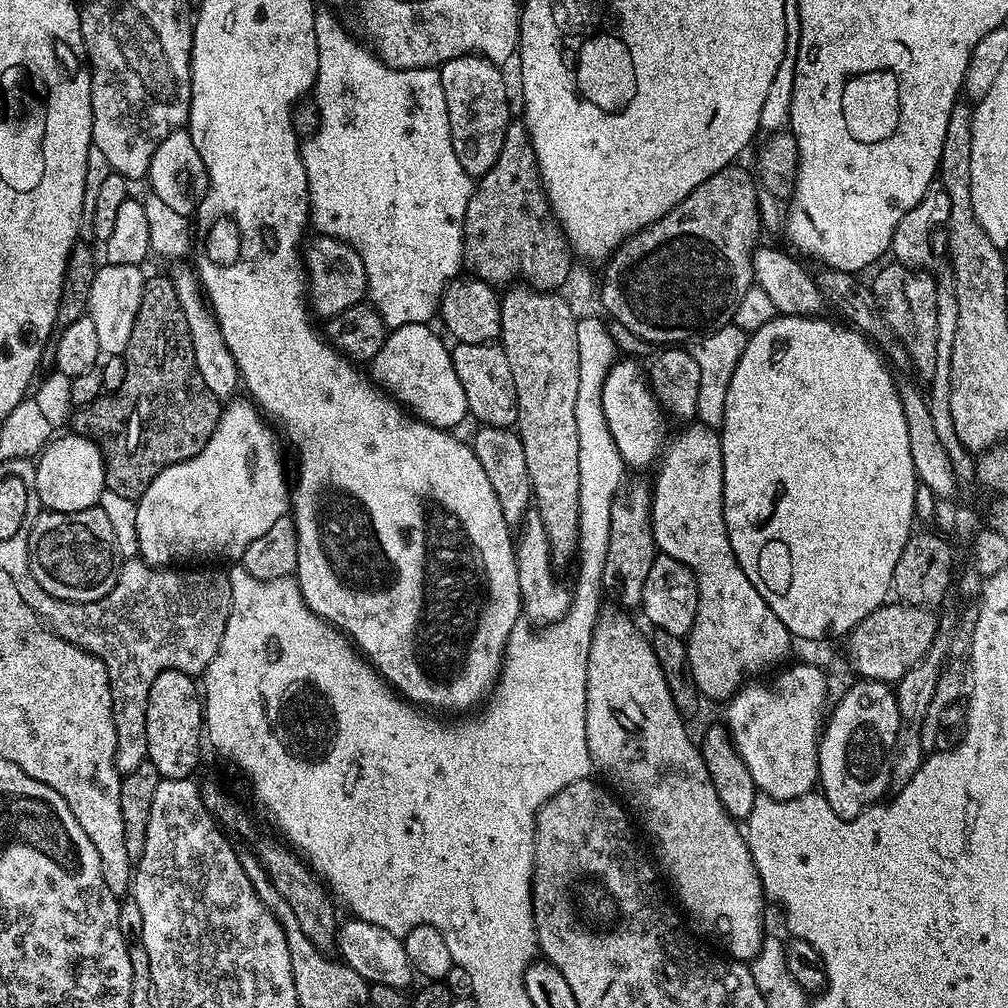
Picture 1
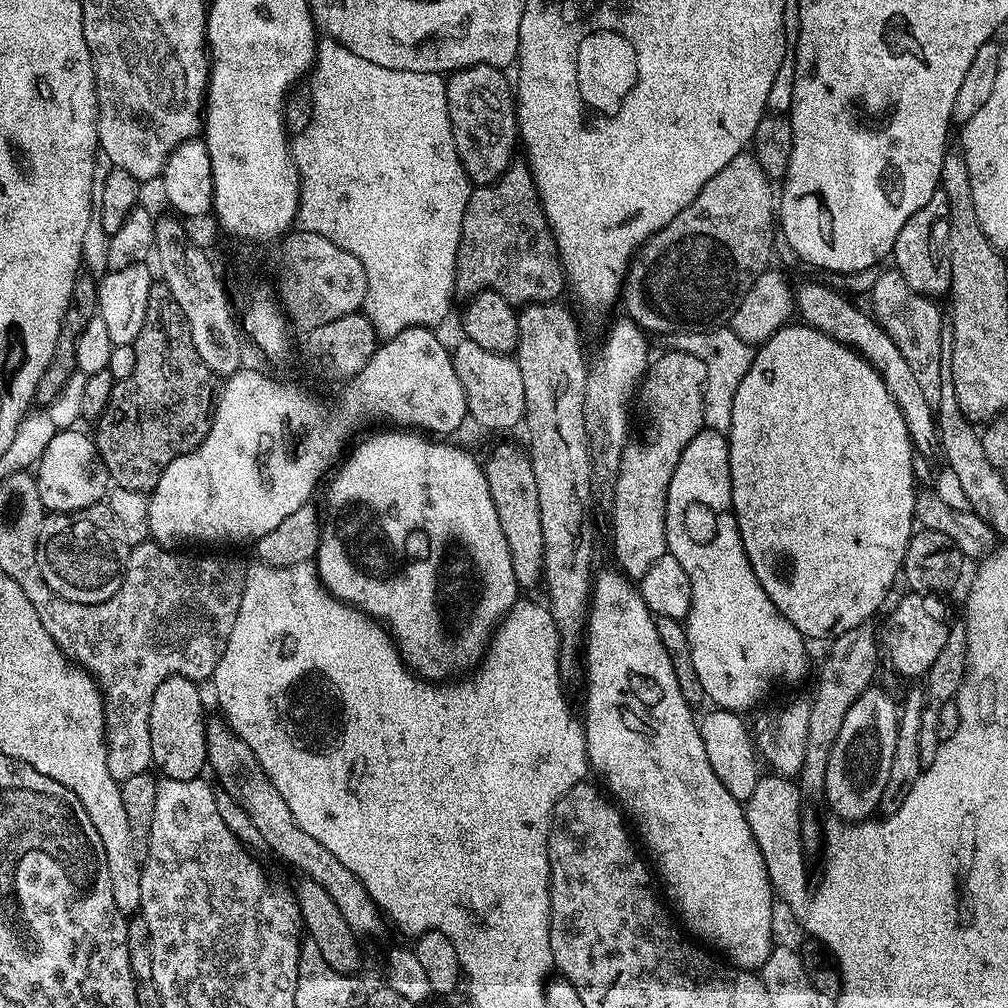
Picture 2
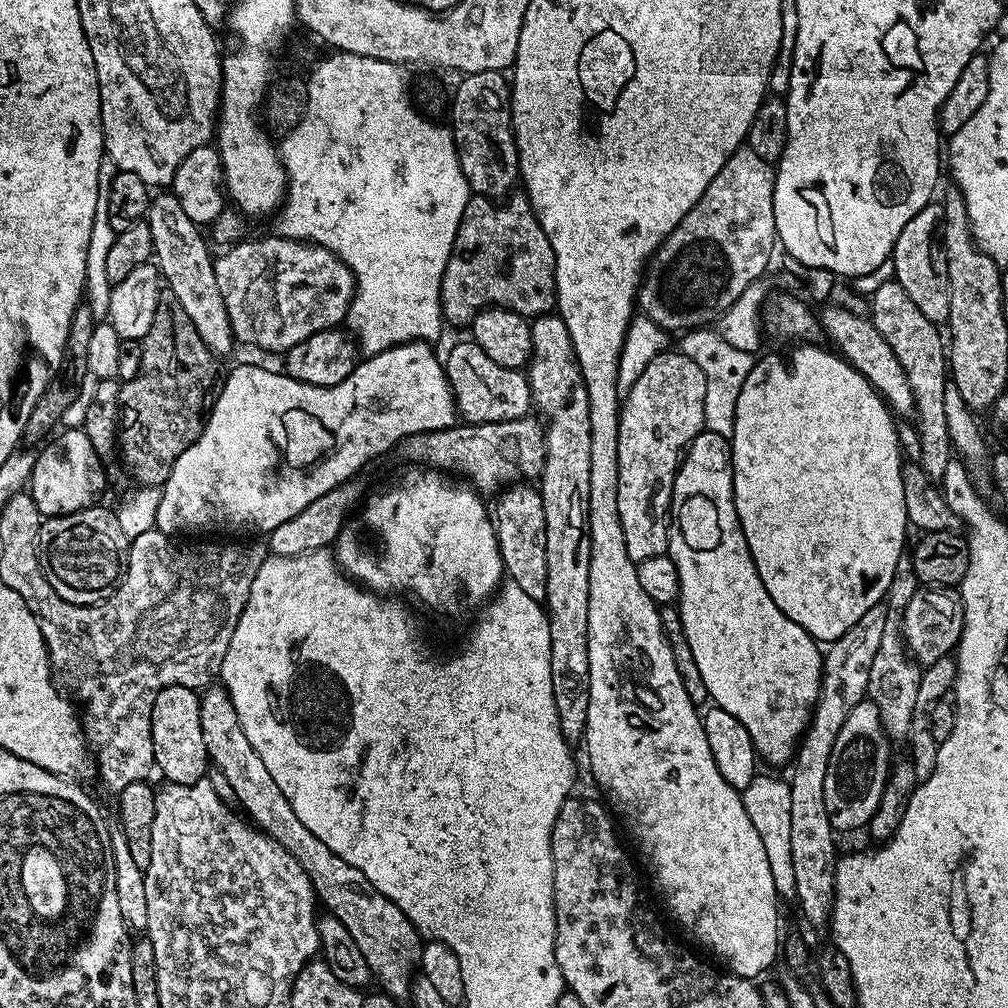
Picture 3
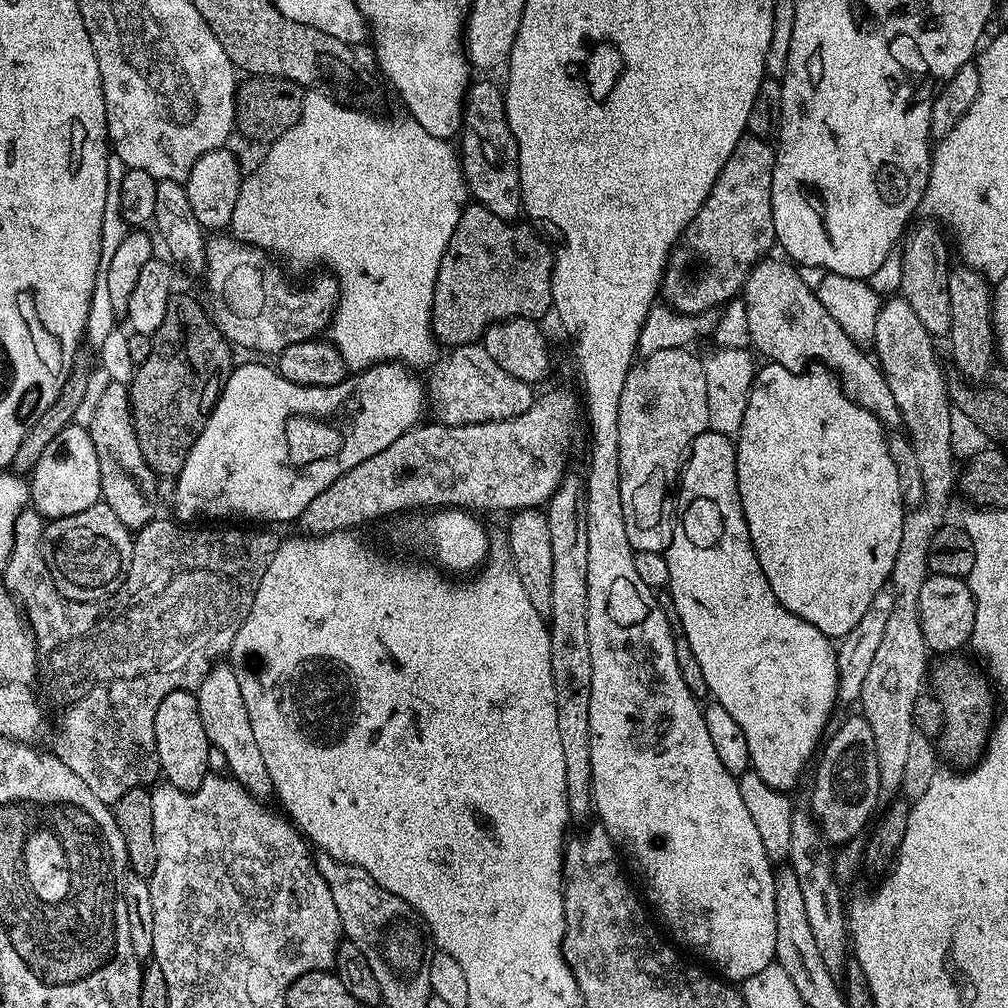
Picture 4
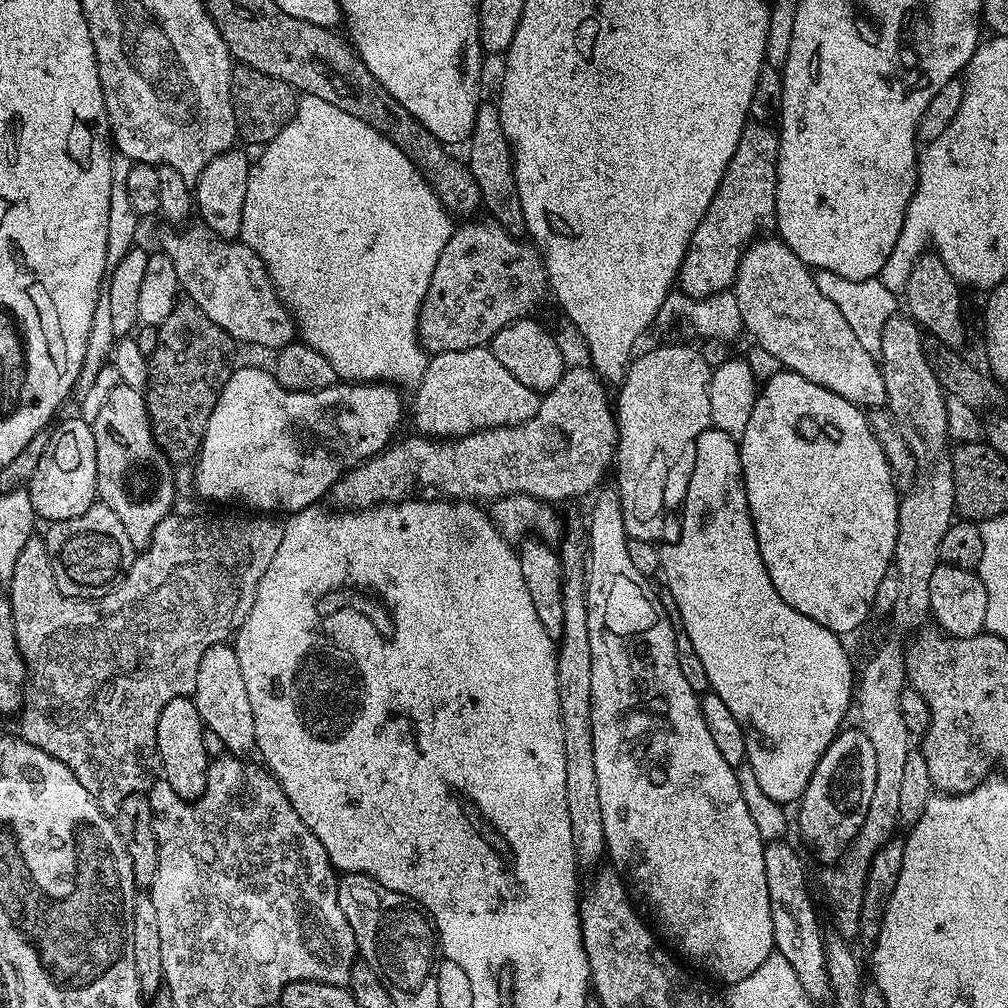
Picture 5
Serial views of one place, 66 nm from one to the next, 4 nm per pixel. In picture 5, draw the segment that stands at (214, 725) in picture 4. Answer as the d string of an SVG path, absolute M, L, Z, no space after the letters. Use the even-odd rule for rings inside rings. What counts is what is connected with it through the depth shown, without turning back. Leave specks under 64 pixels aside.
M231 643L211 644L202 654L202 662L198 662L198 682L194 693L196 709L204 727L209 733L212 732L225 744L227 751L232 754L245 754L252 752L256 746L254 734L254 714L250 710L250 698L246 695L246 681L242 679L242 670L238 666L238 654Z

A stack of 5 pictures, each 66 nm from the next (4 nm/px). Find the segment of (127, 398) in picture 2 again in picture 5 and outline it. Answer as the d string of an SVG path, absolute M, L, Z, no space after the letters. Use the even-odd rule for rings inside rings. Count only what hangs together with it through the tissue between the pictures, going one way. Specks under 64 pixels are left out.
M187 298L177 299L174 310L158 325L158 346L152 351L150 357L150 379L146 389L146 403L148 417L152 419L153 429L159 443L167 449L169 461L188 460L197 455L200 450L200 441L204 438L204 431L210 422L210 414L214 414L214 406L232 376L234 363L232 355L235 354L237 345L232 336L218 326L218 322L210 322L206 314Z

